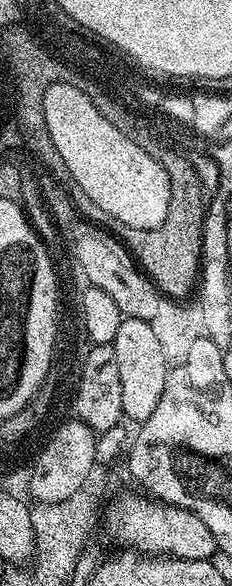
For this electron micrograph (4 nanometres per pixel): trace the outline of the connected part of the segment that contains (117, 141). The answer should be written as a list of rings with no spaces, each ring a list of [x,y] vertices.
[[[53,85],[43,97],[43,114],[47,118],[47,130],[51,130],[51,142],[55,142],[55,150],[67,162],[67,170],[71,170],[71,178],[83,186],[83,194],[99,206],[99,210],[107,210],[111,218],[119,218],[127,226],[135,226],[139,230],[158,228],[167,218],[167,210],[171,202],[171,182],[167,170],[147,150],[143,150],[134,140],[124,136],[102,112],[97,109],[94,97],[83,89],[73,85]]]

